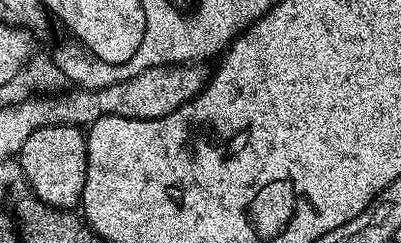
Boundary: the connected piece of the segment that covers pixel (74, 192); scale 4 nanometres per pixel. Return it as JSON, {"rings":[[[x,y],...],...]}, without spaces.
{"rings":[[[52,123],[50,127],[35,129],[27,141],[23,141],[23,149],[19,162],[31,189],[47,205],[73,209],[80,204],[83,185],[87,177],[87,145],[86,132],[80,127],[72,127],[66,123]]]}

